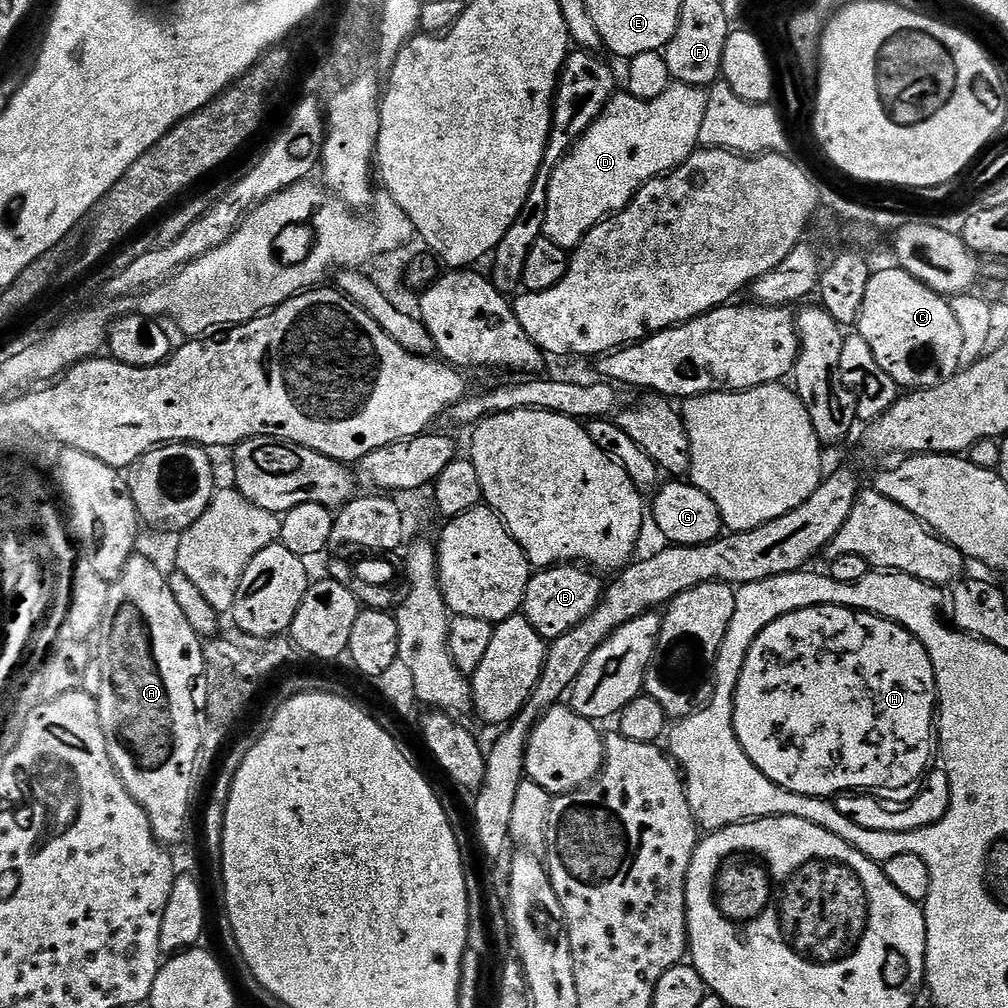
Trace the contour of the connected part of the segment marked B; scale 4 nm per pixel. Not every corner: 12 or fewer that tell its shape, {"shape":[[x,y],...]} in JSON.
{"shape":[[576,564],[529,575],[522,614],[545,642],[574,630],[602,595]]}

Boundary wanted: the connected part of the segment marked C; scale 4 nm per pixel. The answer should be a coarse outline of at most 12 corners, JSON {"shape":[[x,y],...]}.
{"shape":[[873,271],[858,335],[904,390],[962,365],[951,303]]}

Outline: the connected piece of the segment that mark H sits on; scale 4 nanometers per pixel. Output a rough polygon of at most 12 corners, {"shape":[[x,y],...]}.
{"shape":[[833,604],[748,648],[742,750],[832,798],[923,777],[936,675]]}

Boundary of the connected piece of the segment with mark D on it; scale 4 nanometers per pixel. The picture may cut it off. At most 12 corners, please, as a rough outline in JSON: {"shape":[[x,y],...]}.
{"shape":[[617,91],[550,178],[543,239],[575,249],[689,160],[708,93]]}

